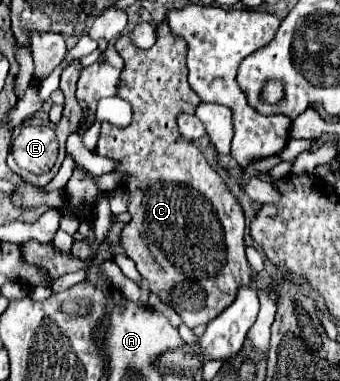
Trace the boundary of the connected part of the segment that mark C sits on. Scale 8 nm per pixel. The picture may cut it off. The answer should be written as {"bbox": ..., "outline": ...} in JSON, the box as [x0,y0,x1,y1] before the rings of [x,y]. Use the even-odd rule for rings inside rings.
{"bbox":[96,22,256,328],"outline":[[[162,22],[156,26],[156,44],[152,48],[142,50],[132,42],[128,34],[122,34],[116,40],[116,50],[126,62],[118,96],[132,104],[134,116],[130,126],[126,128],[116,128],[104,122],[96,152],[100,156],[116,160],[116,172],[124,174],[122,188],[128,194],[130,222],[122,228],[120,244],[126,256],[136,262],[136,268],[148,282],[150,290],[158,294],[162,302],[172,306],[188,328],[196,328],[202,324],[206,326],[220,312],[224,312],[224,308],[228,308],[232,300],[236,300],[240,286],[252,286],[256,280],[256,274],[244,254],[244,214],[238,200],[228,192],[222,178],[206,162],[200,148],[180,138],[178,134],[176,116],[180,114],[180,110],[196,108],[200,104],[200,98],[186,82],[188,68],[184,40],[174,38],[168,32],[166,22]]]}

